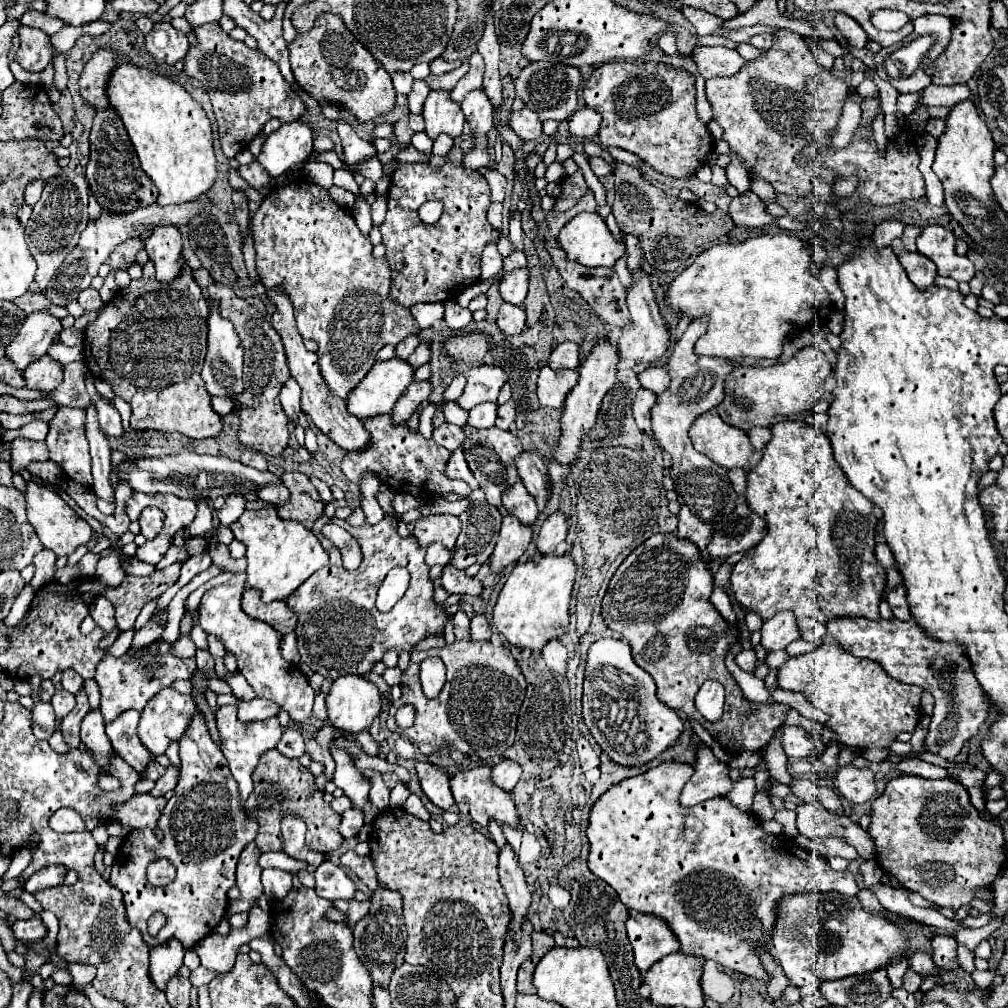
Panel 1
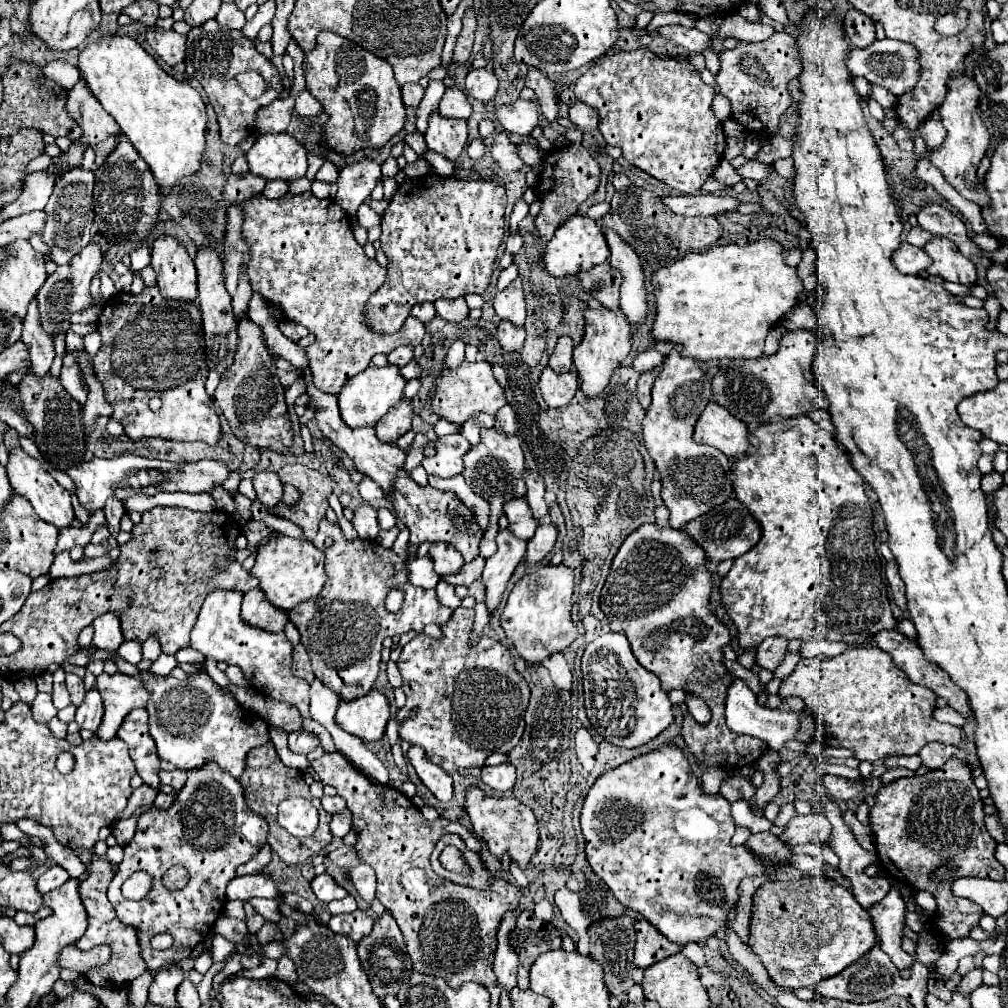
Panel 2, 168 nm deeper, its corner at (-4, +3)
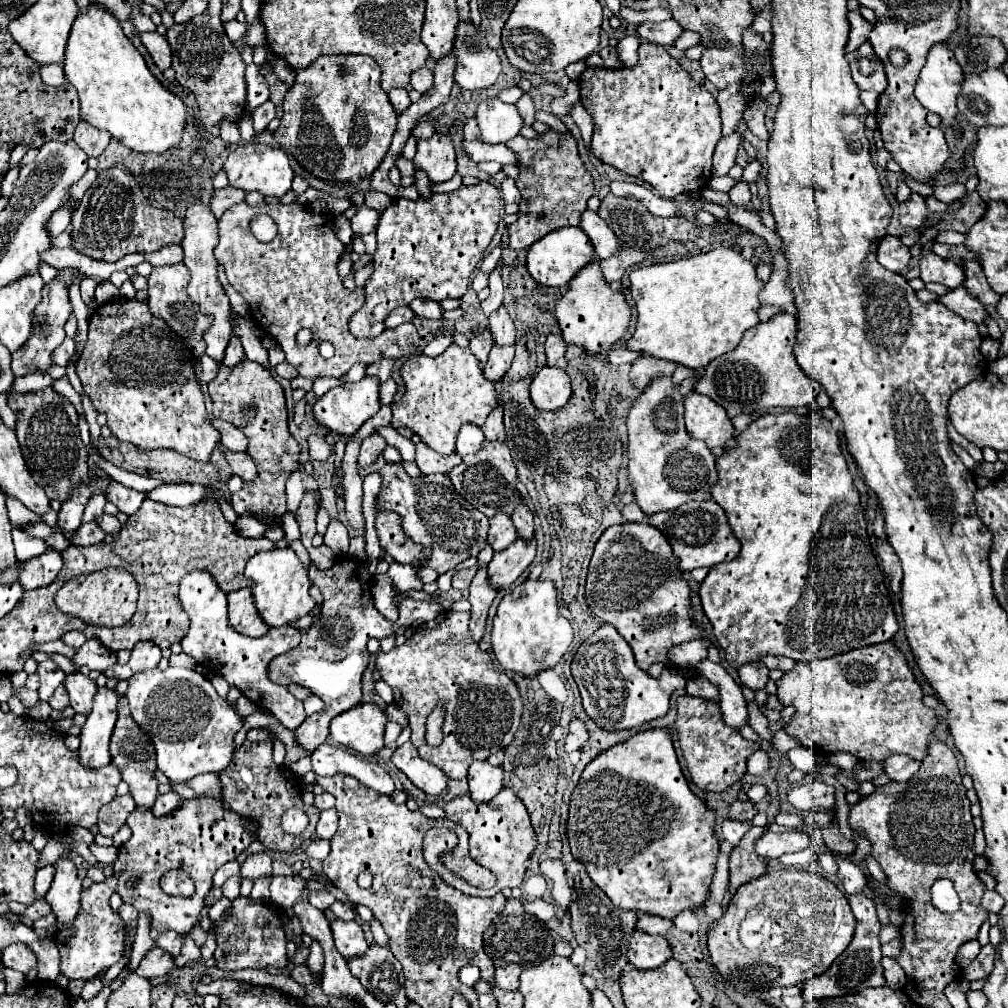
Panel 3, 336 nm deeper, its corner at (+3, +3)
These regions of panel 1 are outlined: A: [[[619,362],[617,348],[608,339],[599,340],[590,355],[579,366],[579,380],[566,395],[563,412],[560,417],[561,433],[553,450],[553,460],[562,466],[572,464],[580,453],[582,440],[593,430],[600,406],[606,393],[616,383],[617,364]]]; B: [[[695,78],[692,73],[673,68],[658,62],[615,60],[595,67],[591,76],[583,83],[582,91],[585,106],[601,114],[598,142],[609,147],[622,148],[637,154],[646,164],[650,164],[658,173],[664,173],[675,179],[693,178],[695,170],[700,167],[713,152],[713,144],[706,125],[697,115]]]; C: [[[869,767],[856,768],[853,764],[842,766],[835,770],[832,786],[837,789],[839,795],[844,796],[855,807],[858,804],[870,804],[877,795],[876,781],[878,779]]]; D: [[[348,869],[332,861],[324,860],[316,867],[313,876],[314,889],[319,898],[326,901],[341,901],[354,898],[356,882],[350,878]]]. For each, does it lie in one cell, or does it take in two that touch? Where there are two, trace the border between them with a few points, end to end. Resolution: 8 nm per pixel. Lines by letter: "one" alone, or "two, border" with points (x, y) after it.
A: one
B: one
C: one
D: one

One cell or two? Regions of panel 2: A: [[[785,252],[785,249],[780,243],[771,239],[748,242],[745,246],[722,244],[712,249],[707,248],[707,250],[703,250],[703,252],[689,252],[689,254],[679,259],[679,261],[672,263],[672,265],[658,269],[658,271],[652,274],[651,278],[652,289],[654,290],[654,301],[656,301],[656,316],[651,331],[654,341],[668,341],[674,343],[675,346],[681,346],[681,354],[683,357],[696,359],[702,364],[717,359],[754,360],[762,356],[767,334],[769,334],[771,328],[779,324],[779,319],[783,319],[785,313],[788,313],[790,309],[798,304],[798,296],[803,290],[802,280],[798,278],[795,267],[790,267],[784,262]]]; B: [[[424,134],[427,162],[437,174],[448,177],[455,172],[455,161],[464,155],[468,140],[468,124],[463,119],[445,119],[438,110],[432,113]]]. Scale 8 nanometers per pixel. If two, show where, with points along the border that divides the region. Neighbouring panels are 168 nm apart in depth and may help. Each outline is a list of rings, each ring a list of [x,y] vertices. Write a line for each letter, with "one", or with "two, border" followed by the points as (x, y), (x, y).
A: one
B: two, border (427, 150), (437, 152), (453, 162)

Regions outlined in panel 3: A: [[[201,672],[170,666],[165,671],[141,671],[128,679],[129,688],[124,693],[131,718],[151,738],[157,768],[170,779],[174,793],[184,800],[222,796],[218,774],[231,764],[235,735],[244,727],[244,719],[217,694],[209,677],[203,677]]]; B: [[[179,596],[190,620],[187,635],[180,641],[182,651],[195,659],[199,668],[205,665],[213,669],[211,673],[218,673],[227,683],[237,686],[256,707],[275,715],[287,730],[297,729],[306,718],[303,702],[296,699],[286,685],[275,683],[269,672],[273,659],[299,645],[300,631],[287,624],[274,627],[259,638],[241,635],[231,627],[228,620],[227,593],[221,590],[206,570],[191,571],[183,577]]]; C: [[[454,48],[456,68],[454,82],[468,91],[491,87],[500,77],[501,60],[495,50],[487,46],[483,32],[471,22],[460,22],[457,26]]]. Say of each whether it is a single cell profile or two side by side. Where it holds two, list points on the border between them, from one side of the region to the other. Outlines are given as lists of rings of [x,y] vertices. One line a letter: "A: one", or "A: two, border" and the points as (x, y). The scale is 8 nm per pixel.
A: two, border (217, 774), (205, 772), (196, 774), (186, 780), (170, 781)
B: one
C: one

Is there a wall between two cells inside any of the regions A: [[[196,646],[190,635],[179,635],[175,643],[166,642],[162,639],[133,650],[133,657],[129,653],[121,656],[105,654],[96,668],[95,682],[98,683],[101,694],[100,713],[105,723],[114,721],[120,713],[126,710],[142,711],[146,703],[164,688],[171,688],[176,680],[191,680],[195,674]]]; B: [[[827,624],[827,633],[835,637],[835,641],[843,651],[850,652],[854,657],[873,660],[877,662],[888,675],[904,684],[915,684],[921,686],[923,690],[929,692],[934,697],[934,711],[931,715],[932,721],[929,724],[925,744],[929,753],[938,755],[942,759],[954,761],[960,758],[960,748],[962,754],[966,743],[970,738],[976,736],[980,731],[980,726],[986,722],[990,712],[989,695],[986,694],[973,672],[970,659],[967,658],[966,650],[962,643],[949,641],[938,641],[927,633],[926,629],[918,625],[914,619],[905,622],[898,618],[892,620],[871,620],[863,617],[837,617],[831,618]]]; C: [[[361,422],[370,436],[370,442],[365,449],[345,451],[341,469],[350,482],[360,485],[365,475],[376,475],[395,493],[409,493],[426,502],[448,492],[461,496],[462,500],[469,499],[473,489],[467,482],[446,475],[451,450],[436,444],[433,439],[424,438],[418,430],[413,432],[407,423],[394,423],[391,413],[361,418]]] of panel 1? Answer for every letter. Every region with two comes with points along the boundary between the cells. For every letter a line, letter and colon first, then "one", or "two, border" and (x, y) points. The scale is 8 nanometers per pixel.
A: two, border (174, 643), (172, 649), (174, 653), (181, 657), (193, 657)
B: one
C: one

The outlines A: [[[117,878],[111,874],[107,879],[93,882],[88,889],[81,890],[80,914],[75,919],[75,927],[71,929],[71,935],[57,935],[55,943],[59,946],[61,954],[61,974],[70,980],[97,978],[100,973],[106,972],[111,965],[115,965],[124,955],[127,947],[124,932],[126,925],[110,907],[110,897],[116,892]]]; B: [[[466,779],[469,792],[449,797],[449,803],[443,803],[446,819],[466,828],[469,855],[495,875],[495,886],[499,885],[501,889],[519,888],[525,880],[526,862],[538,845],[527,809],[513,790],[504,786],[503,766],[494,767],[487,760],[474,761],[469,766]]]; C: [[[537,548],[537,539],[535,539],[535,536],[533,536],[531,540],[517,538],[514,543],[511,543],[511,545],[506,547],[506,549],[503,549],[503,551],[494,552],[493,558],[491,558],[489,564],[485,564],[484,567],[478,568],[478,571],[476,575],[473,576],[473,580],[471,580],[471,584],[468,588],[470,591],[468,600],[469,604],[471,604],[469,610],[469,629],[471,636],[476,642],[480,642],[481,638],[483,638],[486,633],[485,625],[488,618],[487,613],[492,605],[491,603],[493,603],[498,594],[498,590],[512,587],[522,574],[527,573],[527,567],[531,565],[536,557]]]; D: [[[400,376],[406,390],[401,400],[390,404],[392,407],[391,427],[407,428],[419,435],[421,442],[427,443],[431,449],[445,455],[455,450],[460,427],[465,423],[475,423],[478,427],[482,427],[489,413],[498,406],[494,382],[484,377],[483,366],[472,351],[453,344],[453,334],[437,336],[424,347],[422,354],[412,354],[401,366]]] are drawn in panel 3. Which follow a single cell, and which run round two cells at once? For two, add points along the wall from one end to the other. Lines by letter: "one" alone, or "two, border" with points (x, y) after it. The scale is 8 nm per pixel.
A: one
B: two, border (503, 785), (486, 802), (478, 802), (470, 796), (469, 792)
C: two, border (488, 564), (487, 575), (490, 578), (490, 582), (498, 589)
D: two, border (452, 344), (435, 356), (422, 354)

